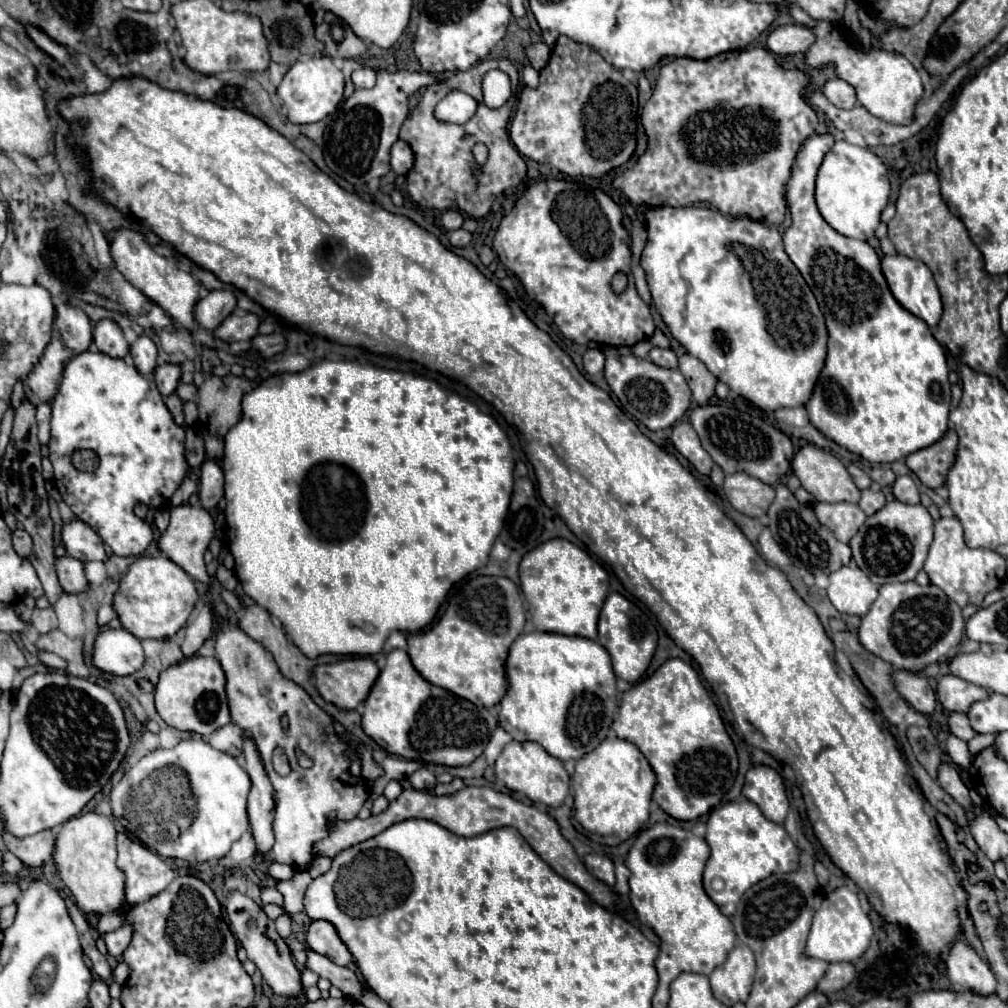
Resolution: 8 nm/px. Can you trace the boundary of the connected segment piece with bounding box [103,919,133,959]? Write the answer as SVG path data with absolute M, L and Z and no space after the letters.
M127 919L123 921L123 925L117 929L117 931L111 931L111 933L105 933L103 939L107 943L107 951L115 957L115 959L121 959L121 953L125 951L125 947L131 943L131 937L133 937L133 923L129 923Z

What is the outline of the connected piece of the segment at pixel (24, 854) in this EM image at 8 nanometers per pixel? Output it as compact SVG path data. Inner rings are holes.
M41 831L23 839L17 839L15 835L3 833L5 845L11 853L15 853L27 867L31 869L39 869L43 867L51 855L53 855L53 847L55 847L55 835L53 831Z

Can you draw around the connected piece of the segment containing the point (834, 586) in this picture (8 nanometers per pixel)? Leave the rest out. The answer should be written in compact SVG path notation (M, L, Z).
M841 567L833 575L829 575L827 595L839 613L867 615L869 607L877 599L879 587L861 571L851 567Z

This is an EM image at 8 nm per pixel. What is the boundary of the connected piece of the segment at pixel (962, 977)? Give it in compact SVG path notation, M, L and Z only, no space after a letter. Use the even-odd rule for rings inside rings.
M957 941L951 947L949 955L945 957L945 967L949 981L961 985L963 991L973 991L977 995L997 995L995 975L965 941Z

